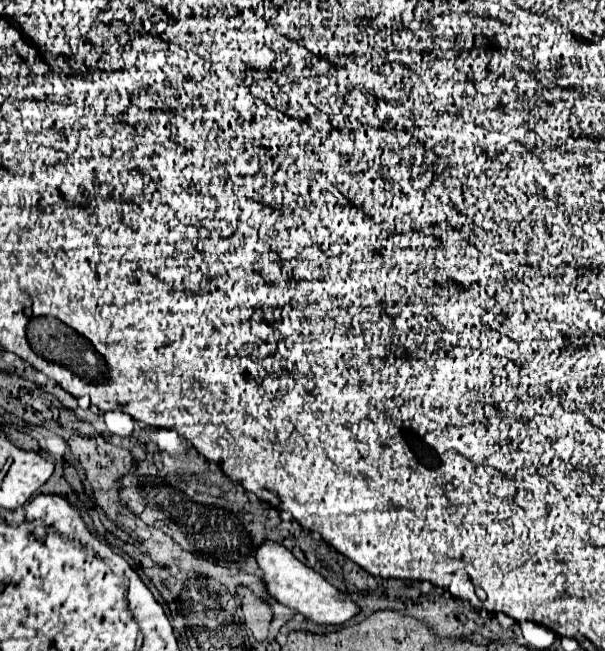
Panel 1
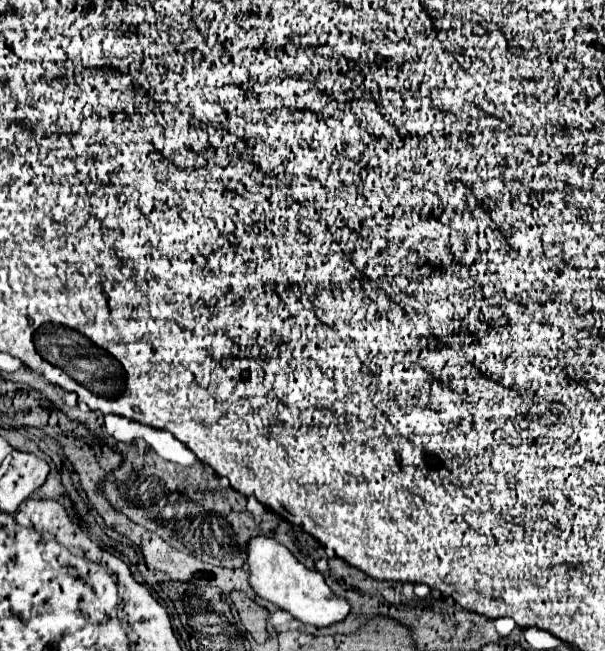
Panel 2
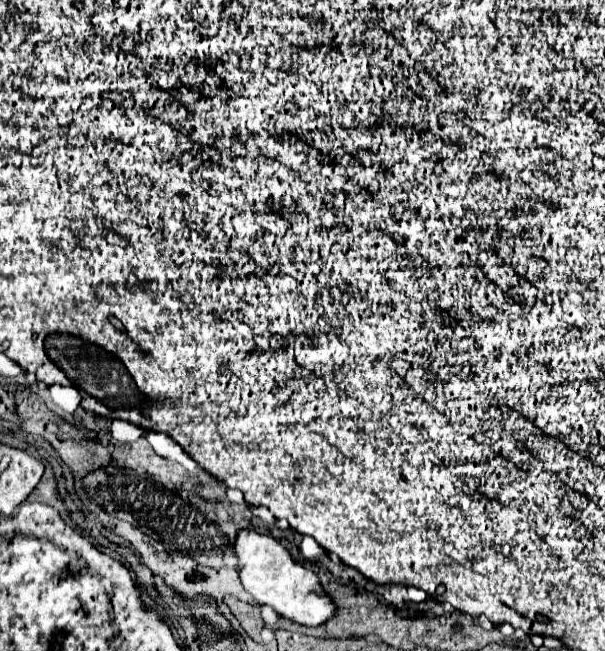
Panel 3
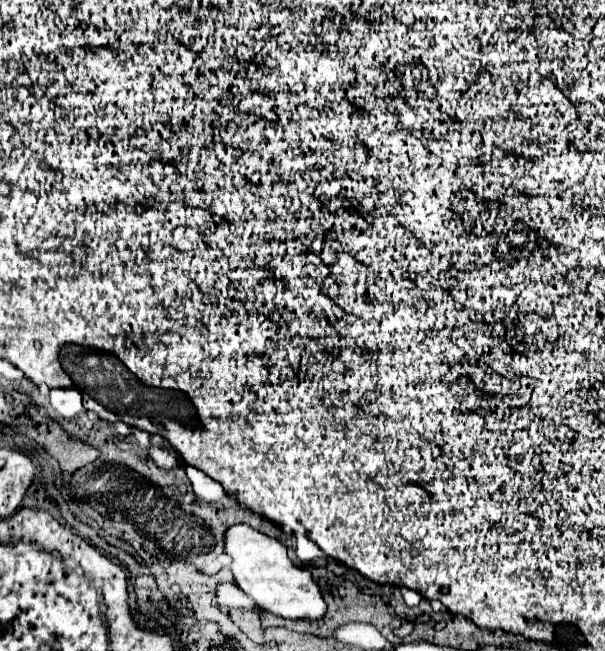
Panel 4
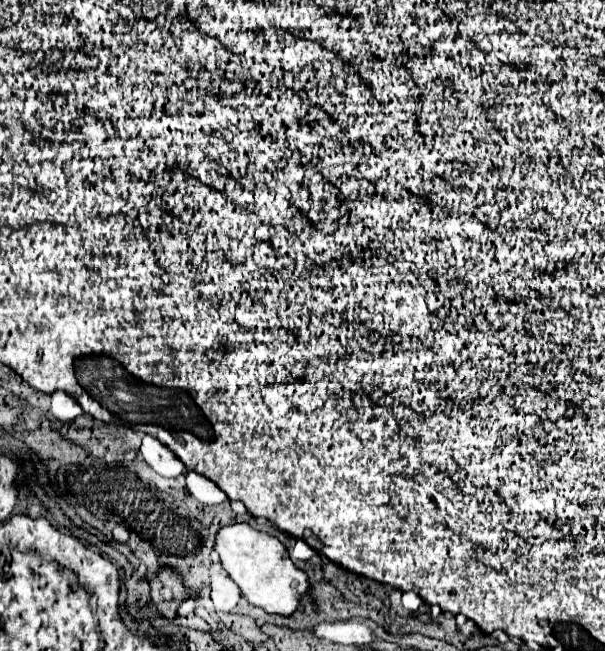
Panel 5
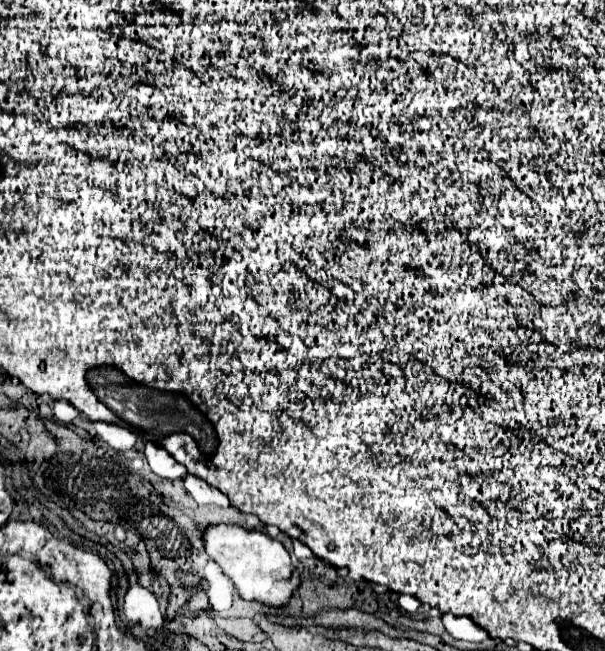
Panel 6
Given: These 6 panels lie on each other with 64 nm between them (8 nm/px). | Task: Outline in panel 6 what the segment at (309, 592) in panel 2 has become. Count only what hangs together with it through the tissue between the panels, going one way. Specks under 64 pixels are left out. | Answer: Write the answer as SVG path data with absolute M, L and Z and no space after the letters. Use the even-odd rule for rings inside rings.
M214 524L204 528L202 540L208 556L220 564L220 568L234 582L238 594L244 600L258 600L262 604L278 608L290 600L290 596L300 584L300 576L298 572L294 572L286 548L264 532L246 530L242 526L230 524Z

